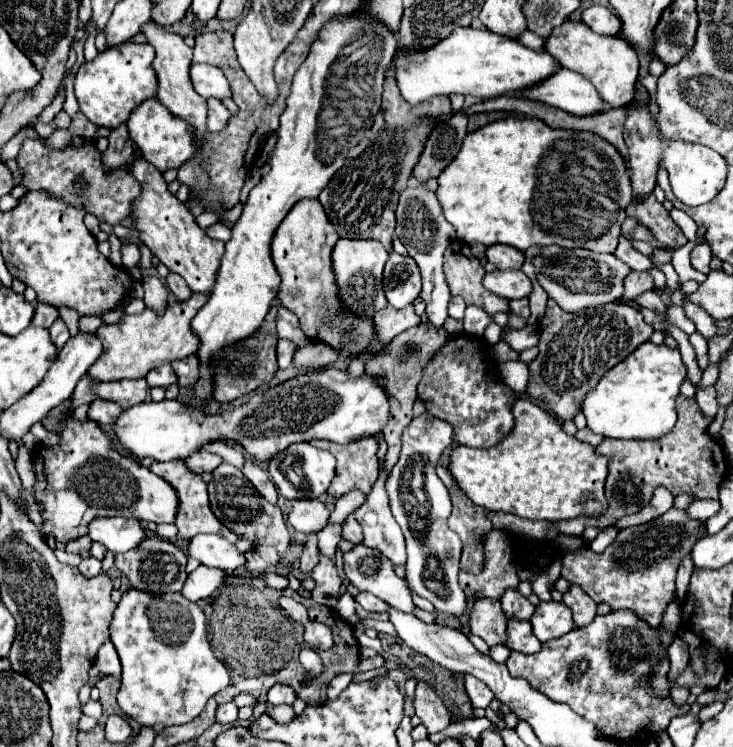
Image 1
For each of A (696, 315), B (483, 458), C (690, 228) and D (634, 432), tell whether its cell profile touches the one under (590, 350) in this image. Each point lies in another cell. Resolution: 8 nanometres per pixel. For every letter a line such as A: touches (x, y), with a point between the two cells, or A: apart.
A: apart
B: touches (546, 409)
C: apart
D: touches (609, 369)

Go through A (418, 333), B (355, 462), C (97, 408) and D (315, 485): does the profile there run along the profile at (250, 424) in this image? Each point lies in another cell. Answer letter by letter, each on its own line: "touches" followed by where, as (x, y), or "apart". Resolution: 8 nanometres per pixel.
A: touches (387, 394)
B: touches (342, 443)
C: touches (118, 416)
D: touches (287, 446)

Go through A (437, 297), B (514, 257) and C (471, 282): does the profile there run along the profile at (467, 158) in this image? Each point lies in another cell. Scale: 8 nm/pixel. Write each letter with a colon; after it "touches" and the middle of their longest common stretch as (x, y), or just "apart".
A: touches (445, 217)
B: touches (508, 245)
C: touches (462, 241)

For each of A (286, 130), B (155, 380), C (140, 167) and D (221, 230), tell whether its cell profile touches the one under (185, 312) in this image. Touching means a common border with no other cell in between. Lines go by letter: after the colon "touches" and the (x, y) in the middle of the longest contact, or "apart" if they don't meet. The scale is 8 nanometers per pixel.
A: touches (191, 329)
B: touches (155, 368)
C: touches (201, 294)
D: apart

